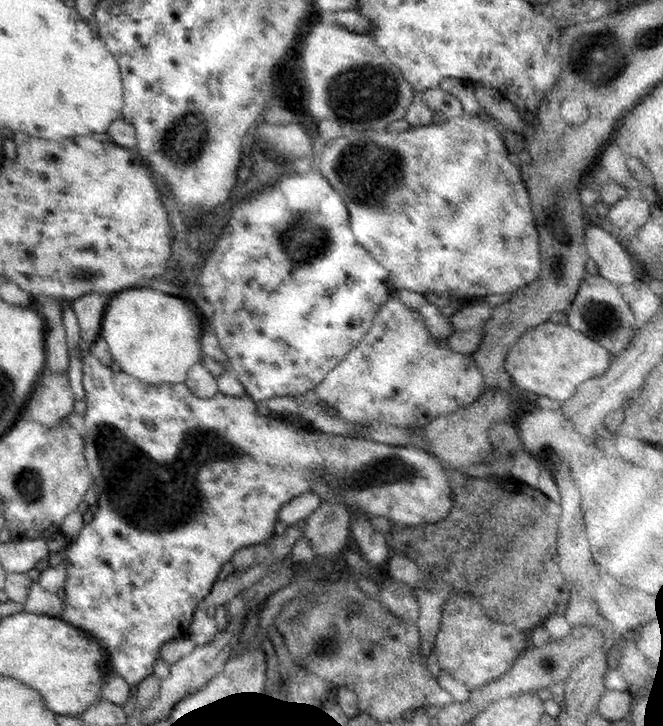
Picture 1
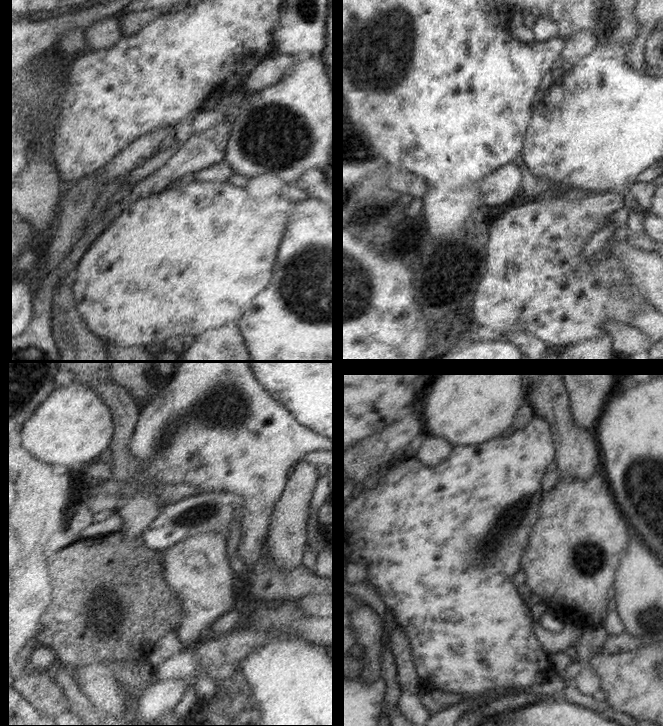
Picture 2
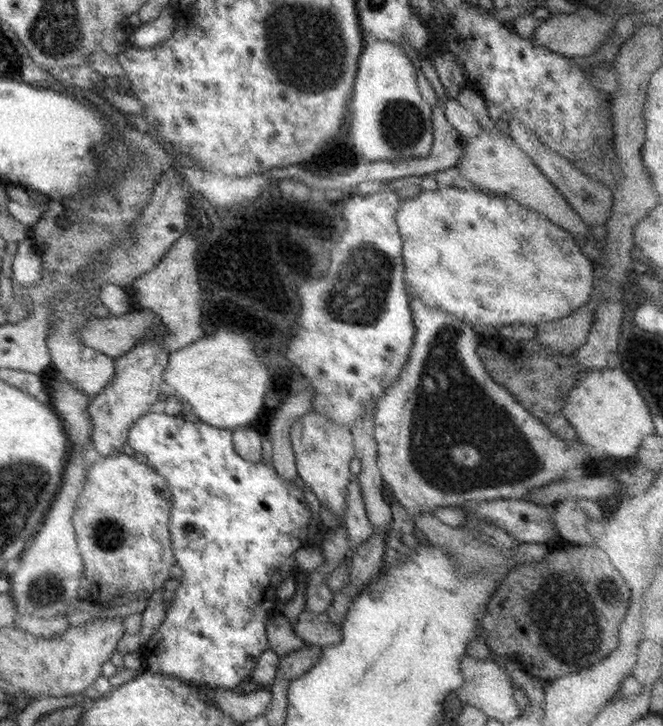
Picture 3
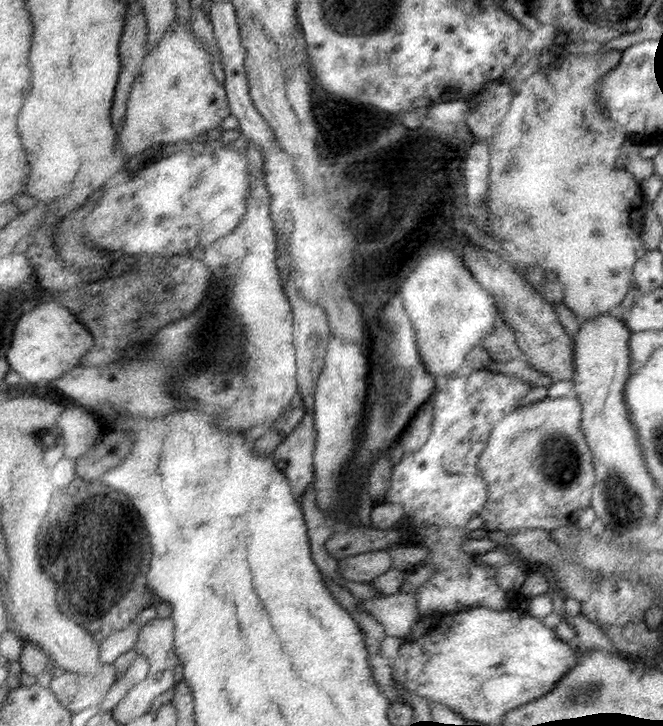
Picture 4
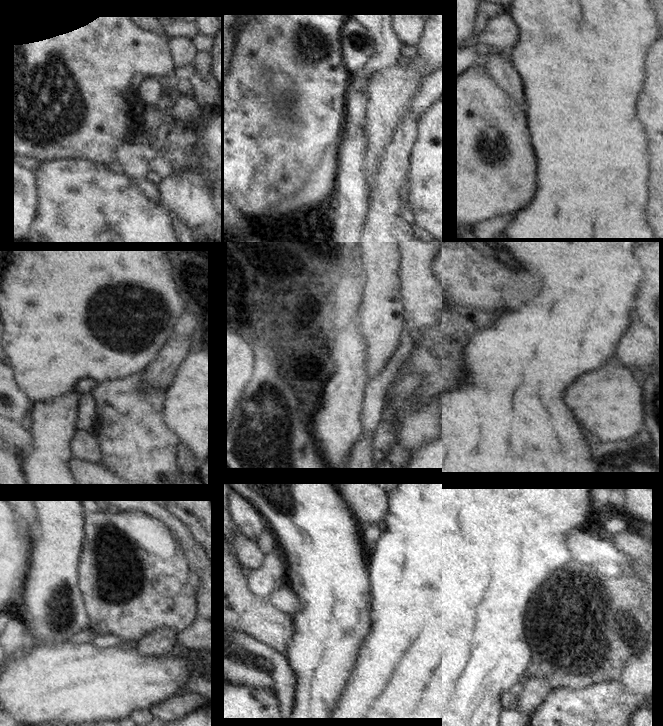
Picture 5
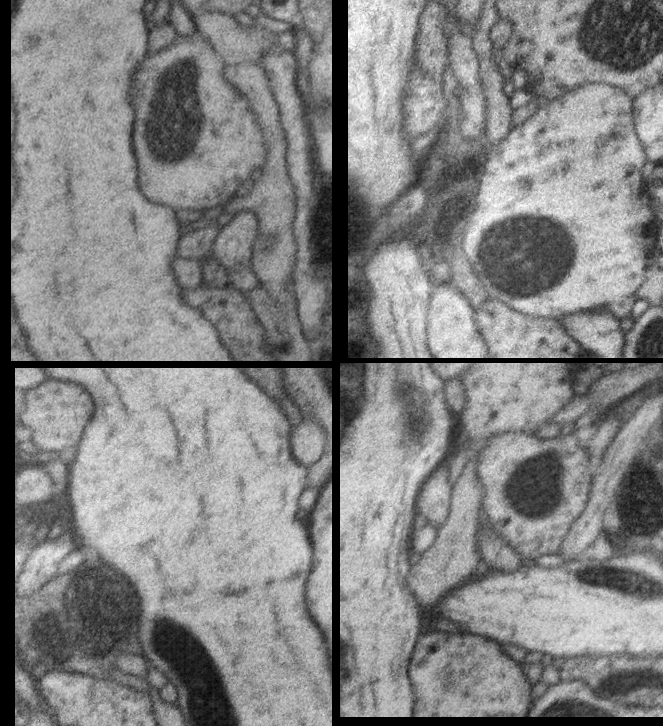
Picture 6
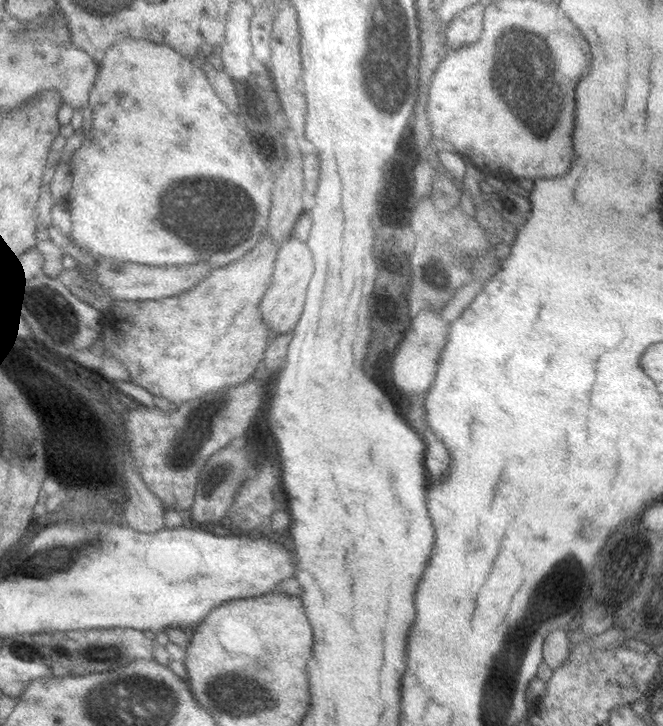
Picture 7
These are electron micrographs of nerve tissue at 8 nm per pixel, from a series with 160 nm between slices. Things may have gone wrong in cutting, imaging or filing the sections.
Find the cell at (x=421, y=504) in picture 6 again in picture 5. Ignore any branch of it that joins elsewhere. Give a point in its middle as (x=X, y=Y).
(x=250, y=524)

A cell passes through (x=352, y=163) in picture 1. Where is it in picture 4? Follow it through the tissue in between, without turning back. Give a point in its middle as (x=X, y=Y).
(x=188, y=199)

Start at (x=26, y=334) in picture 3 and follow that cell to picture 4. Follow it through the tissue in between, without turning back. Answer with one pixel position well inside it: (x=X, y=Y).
(x=652, y=313)

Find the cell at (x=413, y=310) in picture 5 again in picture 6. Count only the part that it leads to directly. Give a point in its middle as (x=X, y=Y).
(x=233, y=245)

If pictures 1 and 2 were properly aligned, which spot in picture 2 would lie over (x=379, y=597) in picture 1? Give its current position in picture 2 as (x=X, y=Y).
(x=230, y=638)

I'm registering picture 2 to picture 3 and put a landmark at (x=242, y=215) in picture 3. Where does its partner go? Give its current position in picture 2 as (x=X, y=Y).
(x=447, y=209)

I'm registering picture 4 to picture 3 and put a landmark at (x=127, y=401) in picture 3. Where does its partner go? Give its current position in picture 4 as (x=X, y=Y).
(x=542, y=350)

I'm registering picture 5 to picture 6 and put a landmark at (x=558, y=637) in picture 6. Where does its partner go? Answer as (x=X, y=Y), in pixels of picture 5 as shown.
(x=119, y=708)

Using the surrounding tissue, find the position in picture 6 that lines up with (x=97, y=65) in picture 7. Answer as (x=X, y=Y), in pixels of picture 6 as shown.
(x=630, y=114)

